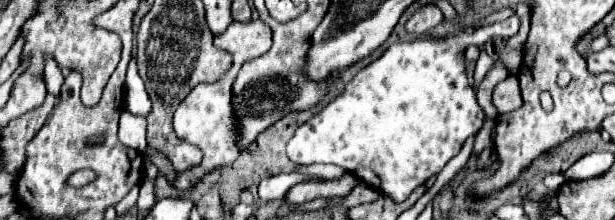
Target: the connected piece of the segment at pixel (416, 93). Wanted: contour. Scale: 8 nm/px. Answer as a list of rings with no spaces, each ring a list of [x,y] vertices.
[[[509,16],[505,22],[477,28],[473,34],[447,34],[443,38],[417,38],[411,42],[397,42],[387,52],[357,72],[345,90],[323,106],[313,118],[301,124],[287,144],[287,156],[293,164],[335,164],[353,174],[359,182],[389,196],[395,204],[409,198],[409,194],[437,176],[445,164],[459,154],[465,140],[479,132],[485,114],[475,100],[475,92],[467,80],[463,52],[467,46],[483,46],[491,38],[511,38],[519,30],[519,18]]]

